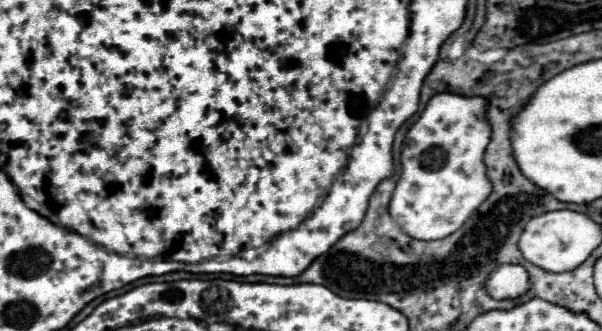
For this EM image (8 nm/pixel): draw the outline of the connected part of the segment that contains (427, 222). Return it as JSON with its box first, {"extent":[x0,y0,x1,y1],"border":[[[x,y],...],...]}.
{"extent":[389,93,491,239],"border":[[[437,93],[427,109],[405,133],[401,149],[401,177],[389,201],[389,213],[399,227],[413,239],[443,239],[455,233],[467,217],[491,193],[485,175],[483,149],[491,139],[491,127],[483,117],[479,97]]]}

